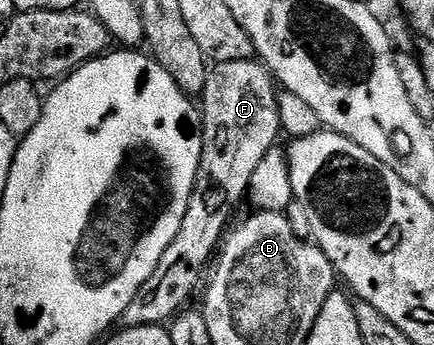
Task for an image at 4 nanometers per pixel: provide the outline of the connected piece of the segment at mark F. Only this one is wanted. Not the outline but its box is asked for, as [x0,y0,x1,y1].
[122,58,282,328]

